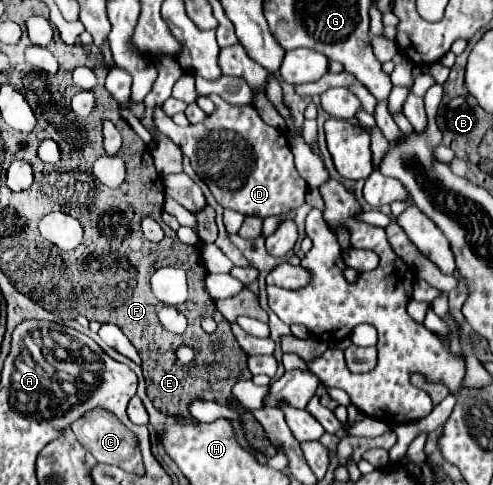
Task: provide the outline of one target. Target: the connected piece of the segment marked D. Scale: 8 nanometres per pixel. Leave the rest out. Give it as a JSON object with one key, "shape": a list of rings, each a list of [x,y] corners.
{"shape":[[[211,95],[209,99],[213,99],[217,109],[203,123],[179,127],[161,111],[161,107],[155,107],[153,121],[159,131],[179,145],[183,155],[189,155],[191,167],[207,183],[217,203],[243,215],[263,219],[303,205],[307,183],[295,169],[285,135],[279,129],[265,125],[253,105],[229,105],[217,95]]]}

